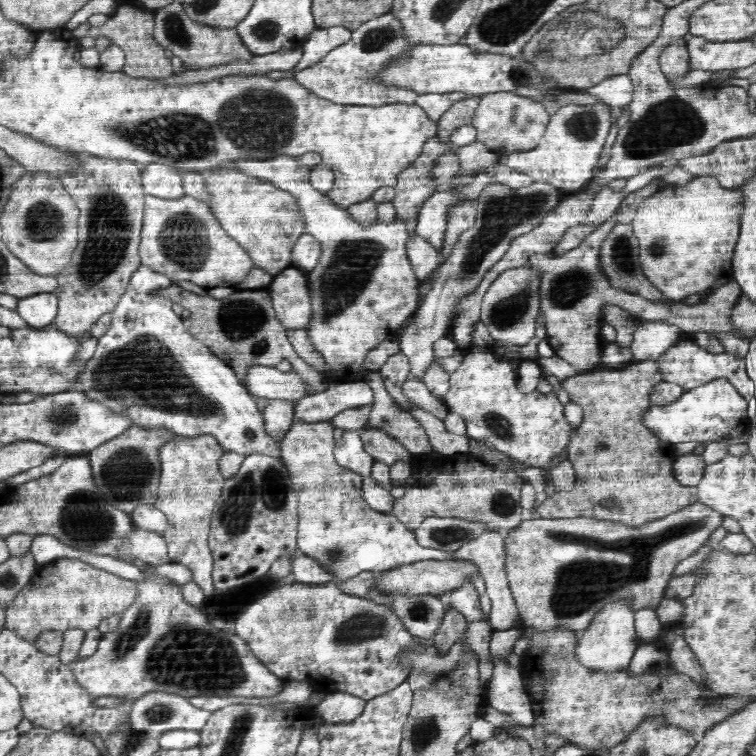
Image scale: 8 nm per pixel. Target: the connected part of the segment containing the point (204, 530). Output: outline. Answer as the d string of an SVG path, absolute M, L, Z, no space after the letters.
M204 434L202 437L188 438L176 435L174 441L166 442L160 448L161 478L158 490L158 501L154 504L166 515L168 526L162 535L167 543L167 551L170 562L183 564L192 570L192 580L200 585L206 598L215 594L215 588L211 578L213 571L213 558L209 547L210 526L213 519L213 511L222 494L222 488L226 479L220 475L219 461L225 451L214 437Z

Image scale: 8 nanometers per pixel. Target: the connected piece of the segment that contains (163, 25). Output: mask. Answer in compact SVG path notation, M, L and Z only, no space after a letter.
M172 2L153 14L155 19L153 37L162 49L168 49L170 53L180 58L183 69L195 70L226 65L234 60L250 62L252 58L256 58L255 54L246 50L236 30L198 25L198 23L188 19L188 15L184 13L184 6L180 2Z

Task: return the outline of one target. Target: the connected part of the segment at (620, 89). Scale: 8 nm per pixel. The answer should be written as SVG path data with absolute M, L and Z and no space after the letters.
M628 74L605 78L594 86L578 91L580 94L597 96L610 107L619 106L622 109L627 107L633 98L633 84Z

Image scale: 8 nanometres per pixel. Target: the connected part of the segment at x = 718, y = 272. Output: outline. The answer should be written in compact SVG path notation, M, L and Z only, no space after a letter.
M695 176L684 186L669 184L668 188L643 199L631 225L638 239L642 271L662 296L678 301L690 294L709 295L733 278L731 258L739 237L742 209L741 190L724 188L713 176Z

